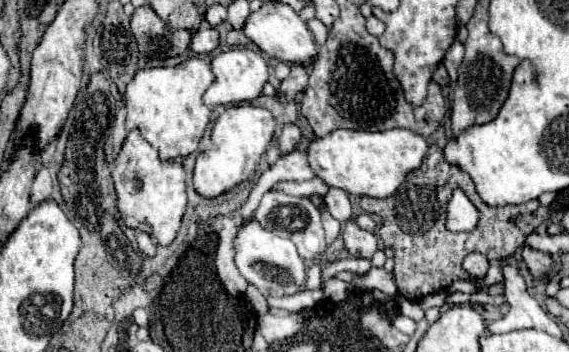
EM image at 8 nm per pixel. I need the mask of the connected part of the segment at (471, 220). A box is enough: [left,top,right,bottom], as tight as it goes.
[446,190,479,232]

